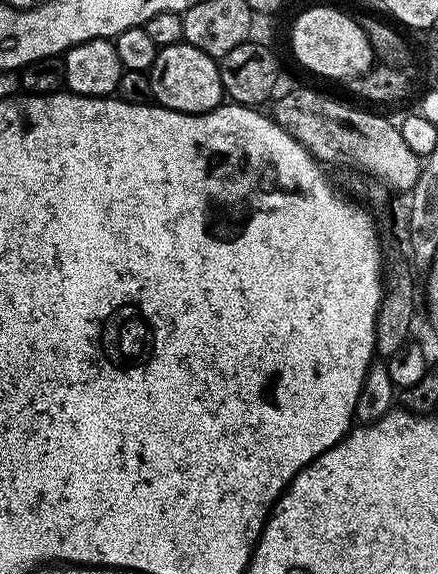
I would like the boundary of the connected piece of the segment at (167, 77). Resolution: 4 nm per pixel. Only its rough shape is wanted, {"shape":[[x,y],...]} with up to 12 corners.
{"shape":[[184,41],[147,72],[152,102],[184,115],[222,106],[218,60]]}

